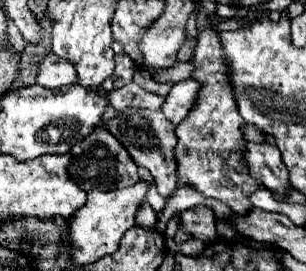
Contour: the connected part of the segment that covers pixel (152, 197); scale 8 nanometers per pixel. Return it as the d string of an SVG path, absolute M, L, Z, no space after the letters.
M150 180L150 182L152 182L152 186L150 186L150 194L148 194L148 204L152 206L152 210L154 210L156 216L160 218L160 214L162 214L162 210L164 210L164 198L158 194L154 180Z

